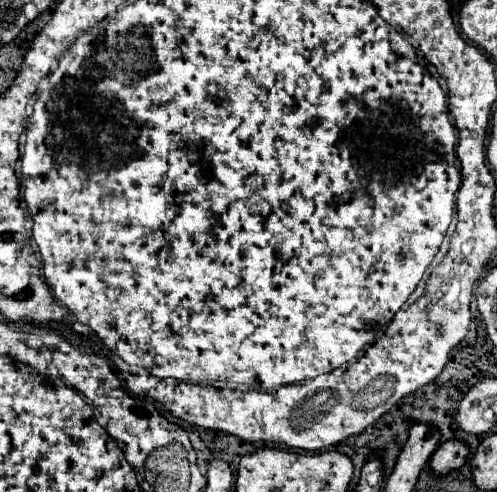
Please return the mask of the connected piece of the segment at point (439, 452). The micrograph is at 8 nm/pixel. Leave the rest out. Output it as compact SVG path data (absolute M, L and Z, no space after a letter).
M451 438L447 442L443 442L431 456L429 464L435 470L435 474L447 474L451 470L457 470L465 464L469 456L469 446L463 440Z

